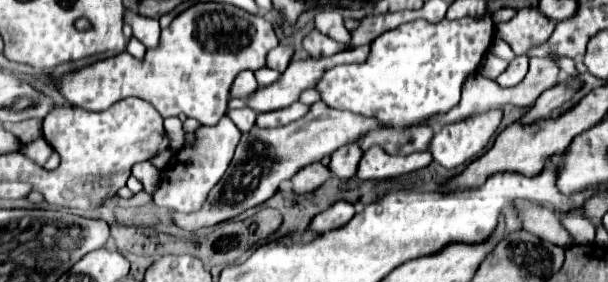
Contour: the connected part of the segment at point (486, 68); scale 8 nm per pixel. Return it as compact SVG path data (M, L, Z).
M492 51L486 53L486 59L482 59L482 67L478 69L482 75L486 75L488 79L496 79L504 69L508 67L508 61L506 59L500 59L496 57Z

